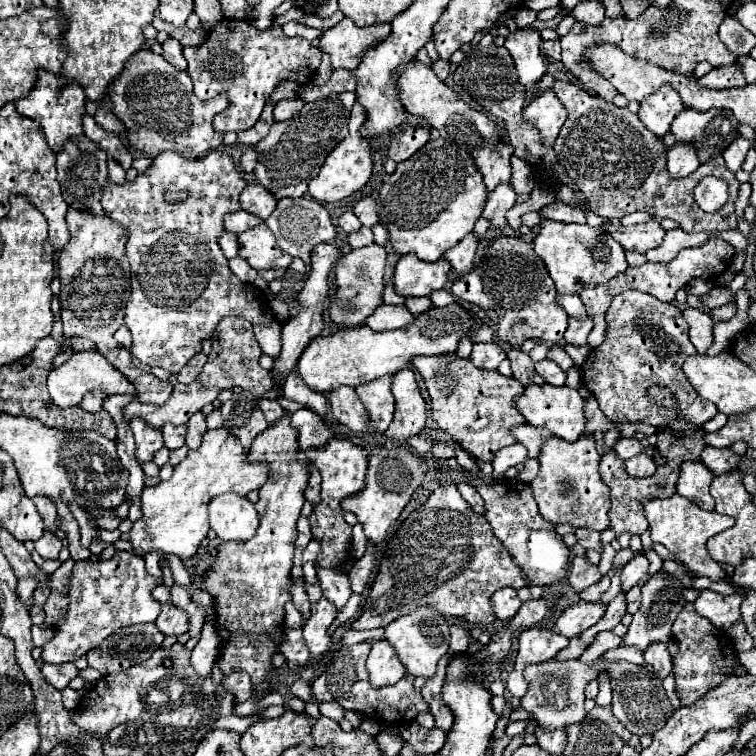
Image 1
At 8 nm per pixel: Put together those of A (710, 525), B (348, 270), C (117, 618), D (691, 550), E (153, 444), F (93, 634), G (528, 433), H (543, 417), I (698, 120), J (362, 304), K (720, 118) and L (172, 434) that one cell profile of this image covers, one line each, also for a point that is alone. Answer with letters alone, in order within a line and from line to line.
A D
B J
C F
E
G
H
I K
L

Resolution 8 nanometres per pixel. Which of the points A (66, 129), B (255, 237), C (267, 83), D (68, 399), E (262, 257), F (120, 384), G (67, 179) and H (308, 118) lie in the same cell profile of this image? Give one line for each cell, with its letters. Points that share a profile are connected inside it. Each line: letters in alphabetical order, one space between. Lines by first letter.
A
B E
C
D F
G
H

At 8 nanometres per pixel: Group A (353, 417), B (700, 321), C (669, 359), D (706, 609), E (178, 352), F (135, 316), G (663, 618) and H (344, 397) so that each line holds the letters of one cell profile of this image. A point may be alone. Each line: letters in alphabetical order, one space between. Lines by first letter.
A H
B
C
D
E F
G

